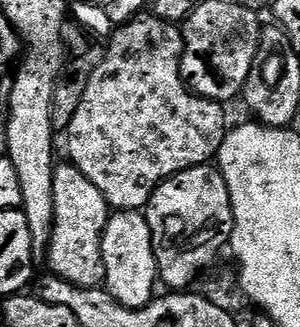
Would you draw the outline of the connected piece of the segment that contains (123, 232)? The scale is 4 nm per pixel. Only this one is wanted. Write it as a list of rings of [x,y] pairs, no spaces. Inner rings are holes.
[[[115,210],[108,215],[103,231],[103,279],[113,299],[126,308],[144,308],[156,295],[159,267],[153,254],[149,222],[142,211]]]

